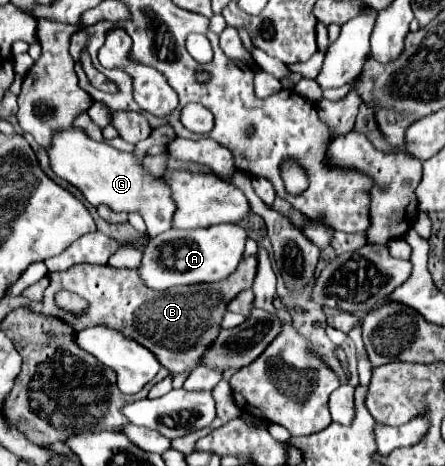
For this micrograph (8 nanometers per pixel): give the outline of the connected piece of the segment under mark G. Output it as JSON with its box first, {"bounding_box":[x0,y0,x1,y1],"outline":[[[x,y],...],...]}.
{"bounding_box":[47,128,175,238],"outline":[[[65,128],[53,136],[47,148],[53,172],[77,186],[91,206],[109,206],[113,212],[137,212],[147,224],[147,234],[155,238],[173,228],[175,202],[163,176],[153,176],[135,154],[119,152],[109,144],[91,140],[81,128]]]}

